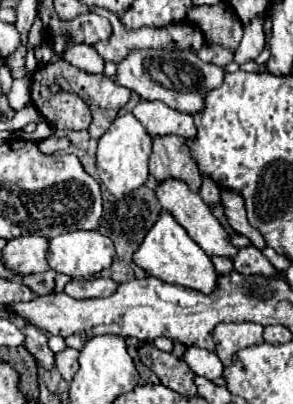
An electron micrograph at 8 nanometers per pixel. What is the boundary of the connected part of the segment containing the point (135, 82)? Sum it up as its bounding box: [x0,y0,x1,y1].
[115,50,225,114]

